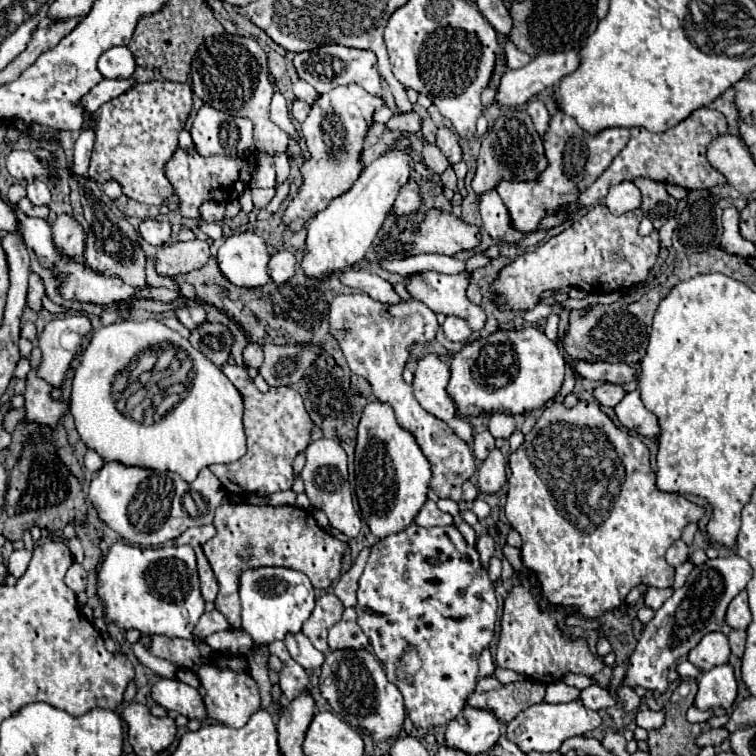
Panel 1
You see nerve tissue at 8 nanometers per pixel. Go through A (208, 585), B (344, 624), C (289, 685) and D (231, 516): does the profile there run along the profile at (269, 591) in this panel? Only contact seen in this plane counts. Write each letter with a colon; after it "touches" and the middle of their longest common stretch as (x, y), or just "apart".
A: apart
B: apart
C: touches (275, 640)
D: touches (266, 566)

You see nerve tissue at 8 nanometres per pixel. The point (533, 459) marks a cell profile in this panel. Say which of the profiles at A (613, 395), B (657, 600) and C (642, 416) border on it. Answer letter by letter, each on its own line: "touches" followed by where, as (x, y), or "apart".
A: touches (596, 401)
B: touches (659, 588)
C: touches (630, 431)

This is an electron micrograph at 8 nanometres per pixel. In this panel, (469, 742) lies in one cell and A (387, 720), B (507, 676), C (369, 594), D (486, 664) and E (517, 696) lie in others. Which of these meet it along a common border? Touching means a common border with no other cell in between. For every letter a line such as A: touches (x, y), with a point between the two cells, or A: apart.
A: apart
B: apart
C: touches (458, 718)
D: apart
E: touches (489, 710)

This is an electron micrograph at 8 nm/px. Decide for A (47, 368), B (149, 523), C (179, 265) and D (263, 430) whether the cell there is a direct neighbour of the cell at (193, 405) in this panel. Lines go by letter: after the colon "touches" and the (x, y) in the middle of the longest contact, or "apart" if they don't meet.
A: touches (85, 340)
B: touches (159, 471)
C: apart
D: touches (242, 420)

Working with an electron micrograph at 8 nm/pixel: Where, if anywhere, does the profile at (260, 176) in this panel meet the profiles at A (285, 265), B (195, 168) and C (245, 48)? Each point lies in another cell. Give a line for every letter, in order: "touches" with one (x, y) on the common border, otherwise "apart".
A: apart
B: touches (255, 171)
C: touches (264, 152)

